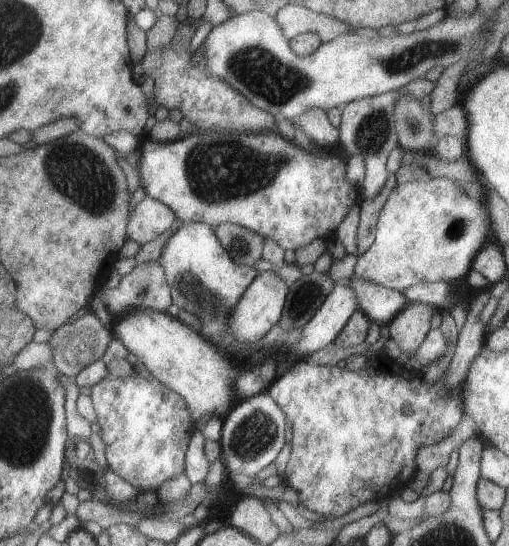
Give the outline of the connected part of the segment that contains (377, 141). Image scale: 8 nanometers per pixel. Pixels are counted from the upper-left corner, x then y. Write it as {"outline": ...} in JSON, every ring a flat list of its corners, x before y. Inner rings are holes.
{"outline":[[424,77,415,78,411,83,395,89,395,91,389,91,389,93,376,95,375,97,354,99,341,108,342,120,339,125,339,143,341,143,341,149,343,150,340,150,340,152,347,157,363,157,365,176,358,181,358,188,365,195,364,199,373,199,385,187,387,177,390,175,386,166,388,157,391,151,398,146,395,116,393,115,397,99,401,97,401,93,417,95,419,99,422,99,435,89,435,85,437,85,437,81,432,82]]}

